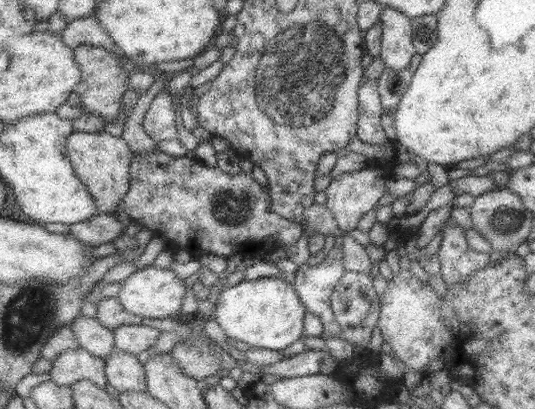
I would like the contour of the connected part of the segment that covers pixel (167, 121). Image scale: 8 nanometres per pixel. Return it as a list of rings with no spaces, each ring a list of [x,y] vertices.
[[[161,90],[154,96],[144,114],[141,125],[146,135],[155,142],[176,139],[176,125],[174,124],[176,115],[172,108],[171,96],[167,90]]]

